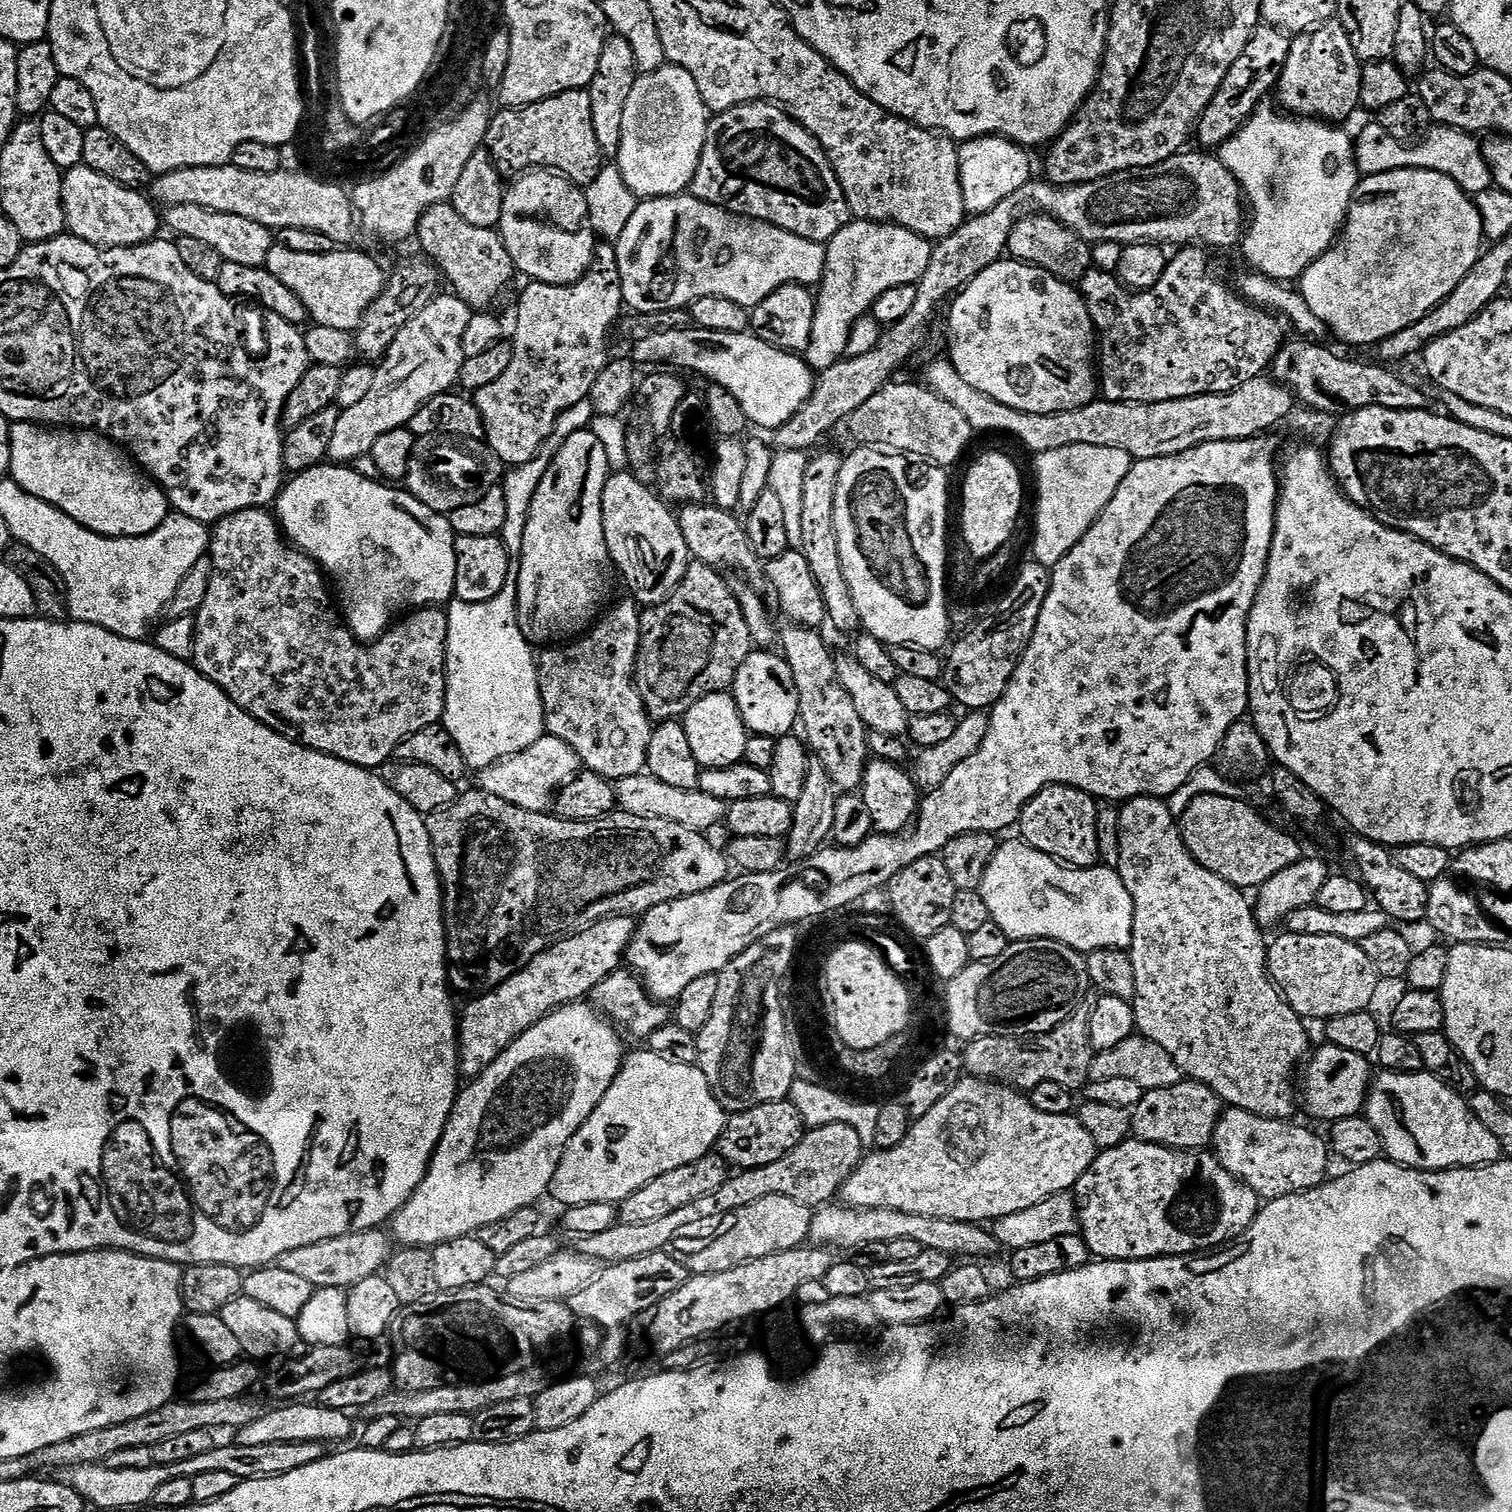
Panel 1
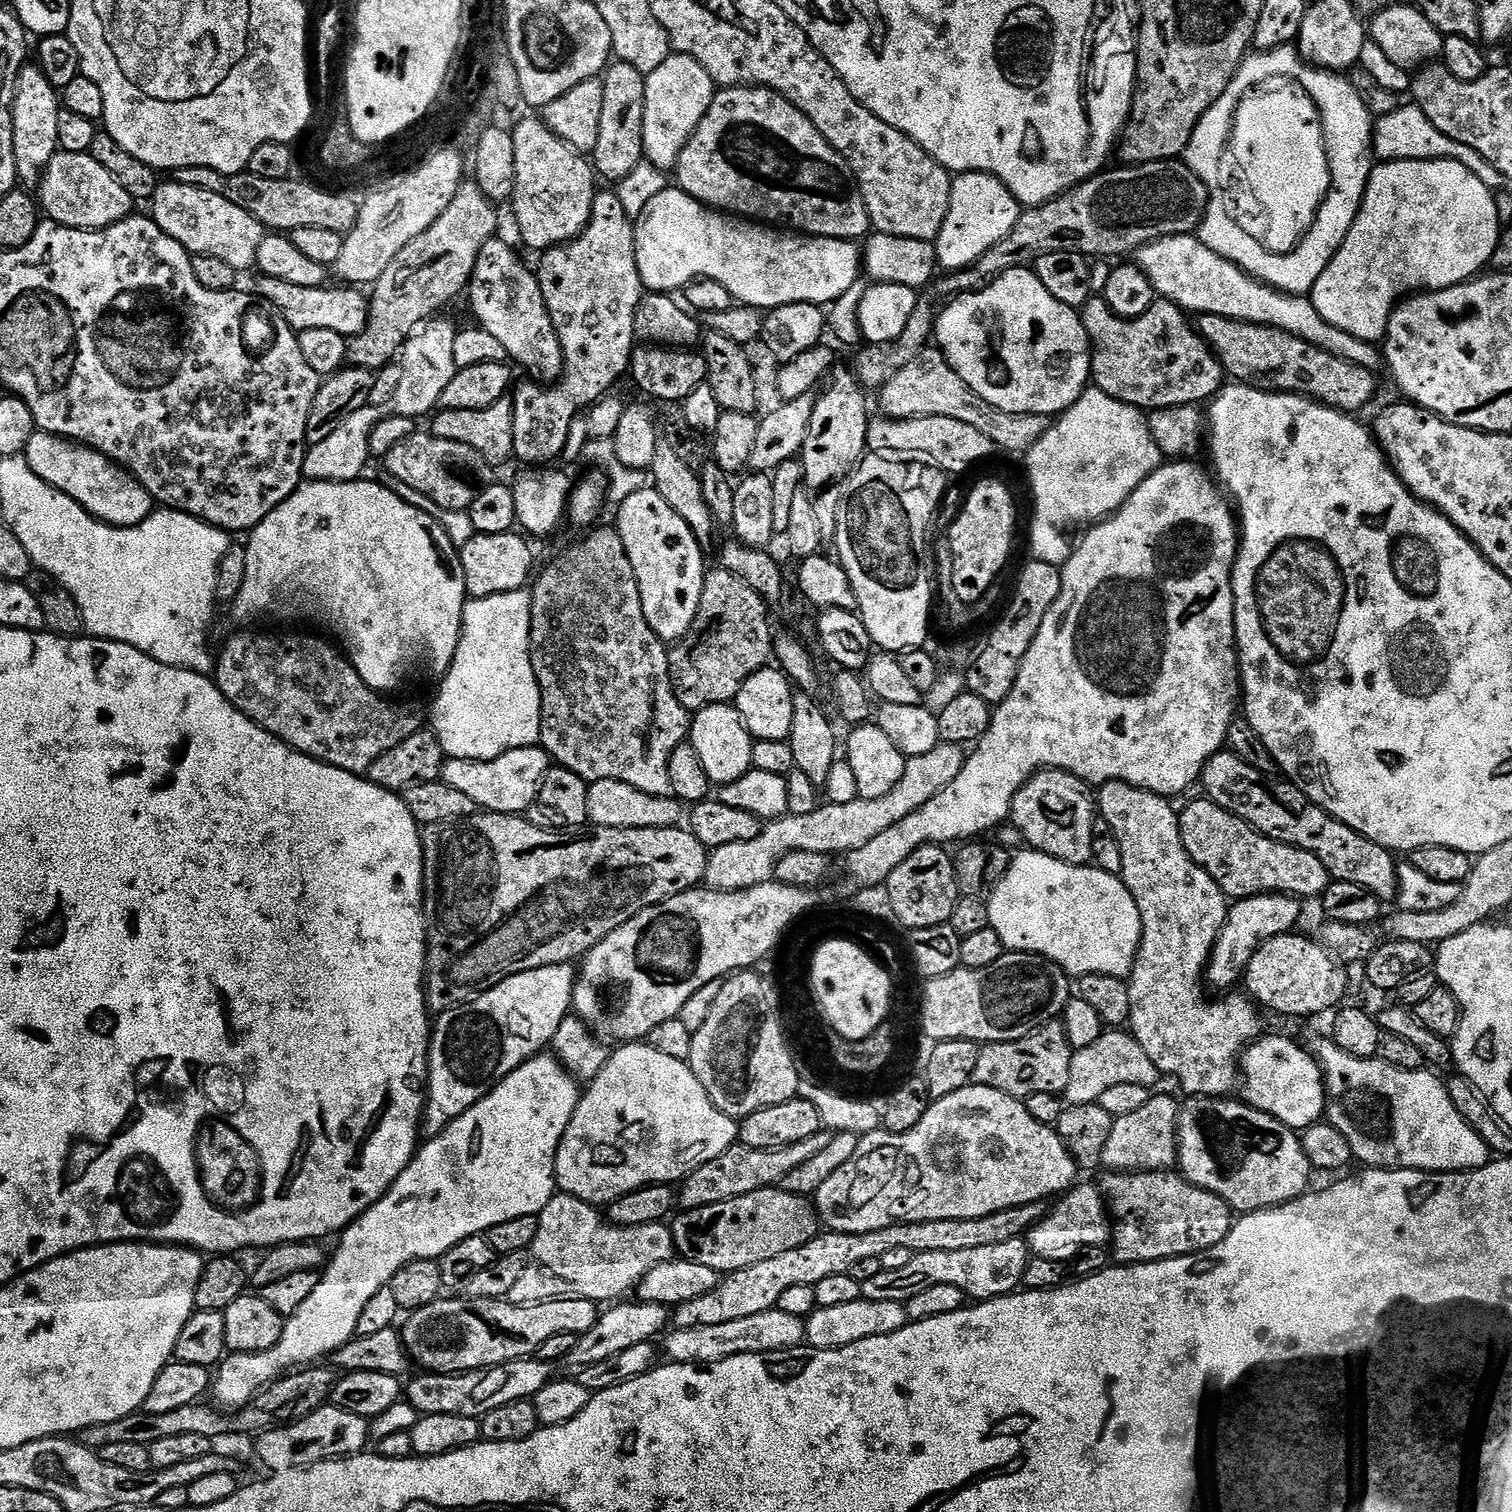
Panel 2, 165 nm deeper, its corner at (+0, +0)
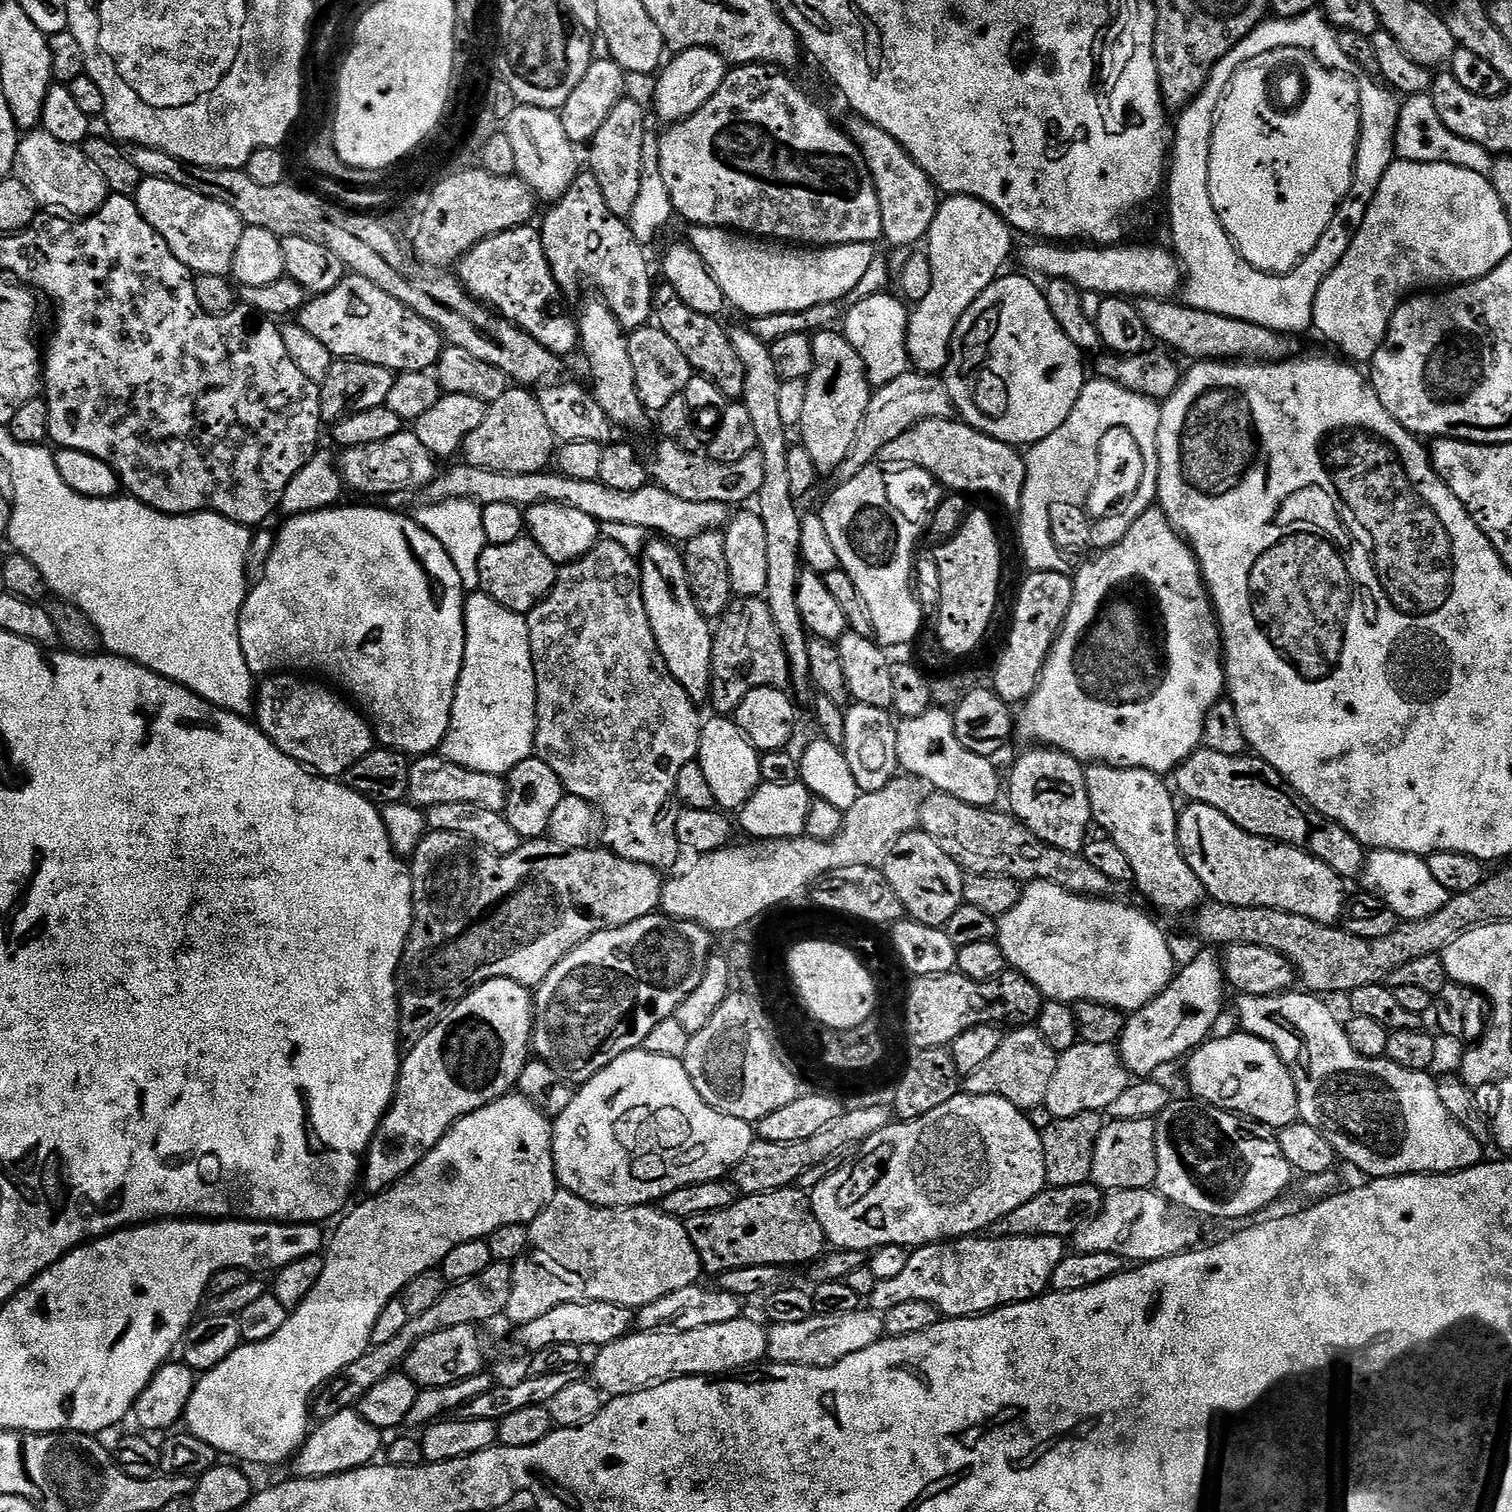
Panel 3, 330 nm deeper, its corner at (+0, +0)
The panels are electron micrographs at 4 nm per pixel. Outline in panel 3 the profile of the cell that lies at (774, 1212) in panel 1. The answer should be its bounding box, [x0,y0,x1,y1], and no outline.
[686,1186,826,1274]

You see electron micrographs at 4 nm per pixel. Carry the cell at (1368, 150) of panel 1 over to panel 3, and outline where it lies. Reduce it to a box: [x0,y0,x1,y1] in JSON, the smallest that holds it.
[1396,95,1493,177]

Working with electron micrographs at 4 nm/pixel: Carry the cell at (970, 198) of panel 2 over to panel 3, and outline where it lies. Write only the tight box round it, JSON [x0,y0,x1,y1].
[908,195,1013,374]

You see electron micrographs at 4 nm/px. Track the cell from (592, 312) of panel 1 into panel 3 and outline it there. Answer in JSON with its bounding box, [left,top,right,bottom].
[538,170,654,330]

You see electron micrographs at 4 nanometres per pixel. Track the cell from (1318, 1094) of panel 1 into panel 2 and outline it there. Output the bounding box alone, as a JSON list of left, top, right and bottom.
[1238,1034,1327,1130]

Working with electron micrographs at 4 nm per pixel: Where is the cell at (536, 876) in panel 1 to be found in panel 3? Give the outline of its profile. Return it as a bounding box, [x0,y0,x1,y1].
[396,831,662,1046]

